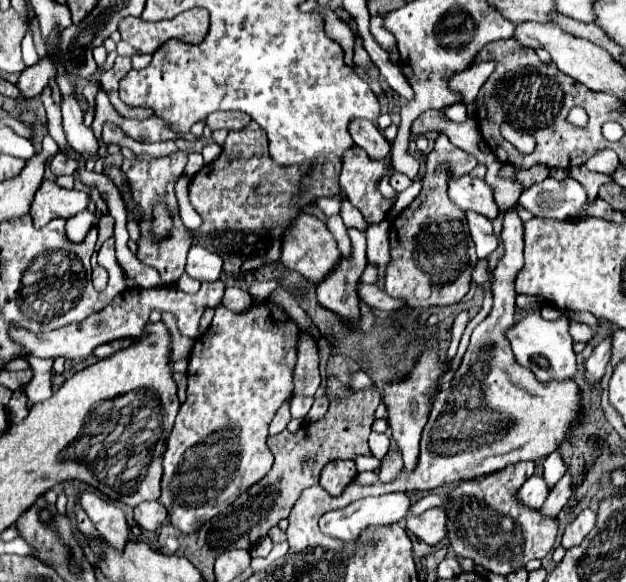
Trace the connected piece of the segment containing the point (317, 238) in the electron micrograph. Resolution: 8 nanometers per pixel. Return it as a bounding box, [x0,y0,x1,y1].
[280,213,340,283]

